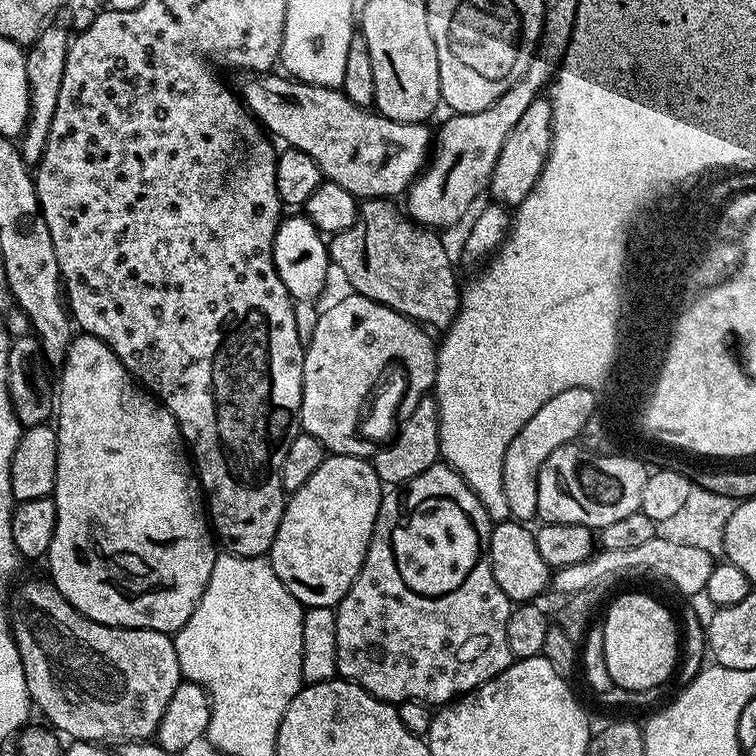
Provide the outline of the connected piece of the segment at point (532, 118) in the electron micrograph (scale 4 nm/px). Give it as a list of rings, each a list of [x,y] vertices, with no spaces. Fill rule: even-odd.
[[[541,98],[530,102],[530,110],[526,110],[526,114],[522,114],[522,119],[515,124],[514,130],[510,130],[510,134],[506,134],[506,142],[502,142],[502,154],[498,154],[498,162],[494,162],[494,170],[492,171],[492,177],[488,180],[488,187],[486,189],[487,195],[492,195],[491,198],[497,205],[503,206],[518,206],[523,200],[528,197],[530,190],[534,190],[534,186],[538,182],[538,178],[542,174],[544,169],[544,163],[548,157],[548,151],[550,150],[550,142],[552,141],[552,102],[551,99]]]

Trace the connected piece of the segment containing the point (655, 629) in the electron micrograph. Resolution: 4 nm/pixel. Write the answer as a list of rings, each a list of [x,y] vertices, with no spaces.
[[[624,592],[612,605],[608,608],[608,613],[604,616],[602,621],[602,627],[604,629],[604,653],[606,654],[606,670],[610,670],[610,678],[612,679],[613,685],[617,689],[625,688],[628,692],[648,692],[651,688],[656,688],[659,684],[664,684],[667,680],[673,679],[676,665],[678,663],[678,624],[672,621],[672,616],[655,600],[652,596],[647,596],[644,592]]]

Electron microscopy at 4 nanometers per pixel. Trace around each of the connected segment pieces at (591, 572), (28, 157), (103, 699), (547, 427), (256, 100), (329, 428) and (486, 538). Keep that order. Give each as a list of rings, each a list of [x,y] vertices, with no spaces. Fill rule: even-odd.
[[[657,534],[650,538],[650,542],[645,542],[642,546],[634,546],[627,550],[610,550],[605,548],[597,551],[588,560],[578,562],[574,566],[555,569],[554,575],[550,580],[551,591],[561,592],[561,597],[567,598],[577,594],[587,593],[587,588],[592,588],[599,582],[603,576],[612,576],[615,572],[632,572],[635,568],[645,568],[648,572],[657,572],[664,580],[669,580],[678,591],[684,596],[700,596],[703,593],[706,582],[710,582],[710,574],[714,567],[714,557],[706,550],[700,550],[697,547],[679,545],[675,542],[668,542],[663,534]]]
[[[52,27],[43,28],[38,38],[27,45],[24,53],[28,83],[28,121],[18,137],[18,147],[22,158],[29,166],[39,164],[46,150],[46,138],[50,136],[50,122],[54,122],[54,106],[58,106],[58,90],[62,90],[62,73],[66,70],[70,32],[67,27],[66,29]]]
[[[47,579],[28,580],[20,592],[24,595],[24,608],[11,609],[12,637],[22,658],[33,705],[49,720],[47,723],[57,733],[68,735],[72,742],[152,740],[182,679],[175,639],[158,630],[115,628],[94,622],[70,606]]]
[[[564,388],[562,394],[549,396],[541,408],[535,409],[529,420],[516,429],[514,442],[508,444],[506,458],[502,462],[502,494],[506,494],[506,506],[511,519],[532,522],[539,517],[538,474],[540,467],[564,444],[573,443],[590,415],[598,410],[597,393],[591,388]]]
[[[260,74],[255,78],[245,79],[248,81],[238,88],[242,103],[277,141],[285,140],[283,143],[287,147],[302,150],[302,154],[310,154],[310,158],[314,158],[314,162],[320,167],[324,180],[334,181],[342,186],[342,190],[350,190],[350,194],[357,198],[397,198],[396,196],[403,197],[416,177],[424,171],[434,144],[434,132],[433,129],[428,129],[427,123],[394,122],[375,110],[354,106],[354,102],[350,102],[343,91],[301,84],[299,80],[293,80],[287,75],[276,75]]]
[[[347,293],[348,296],[340,299],[336,304],[323,309],[318,318],[318,325],[312,331],[312,336],[307,341],[303,360],[303,396],[300,403],[301,431],[319,441],[321,447],[330,454],[362,457],[365,460],[374,456],[377,448],[373,445],[357,440],[352,436],[353,424],[356,421],[356,412],[360,406],[360,400],[369,394],[378,370],[382,364],[390,358],[400,358],[404,362],[407,371],[410,372],[408,381],[404,384],[404,392],[398,405],[399,417],[404,420],[410,418],[418,402],[425,399],[427,394],[435,387],[436,362],[438,351],[435,339],[432,340],[427,332],[416,321],[408,316],[398,314],[397,311],[382,303],[376,303],[372,299],[356,293]]]
[[[443,462],[431,464],[422,474],[410,478],[404,484],[389,487],[381,495],[378,518],[374,522],[372,537],[366,550],[366,558],[360,567],[358,578],[350,586],[350,590],[336,605],[336,671],[351,684],[362,686],[374,698],[385,700],[387,704],[401,704],[407,700],[421,700],[429,706],[443,706],[466,692],[492,680],[512,663],[510,646],[506,646],[506,622],[510,618],[514,604],[506,594],[502,594],[502,586],[494,578],[494,570],[490,562],[490,538],[492,537],[492,519],[486,514],[486,506],[470,490],[470,486],[455,470]]]

